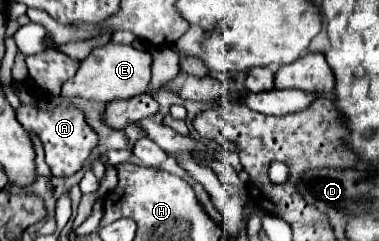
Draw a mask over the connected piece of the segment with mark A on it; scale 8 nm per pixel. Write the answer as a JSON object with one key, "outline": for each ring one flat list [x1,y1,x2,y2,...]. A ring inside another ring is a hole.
{"outline":[[62,98,60,106,56,106,52,110,42,110,32,104,20,104,20,106,22,108,16,110,16,120,24,126,24,130,28,130,40,138,40,142,44,146,44,154,46,154,46,164,50,166,52,174,66,178,66,176,72,176,74,172,82,170,86,158,98,144,98,134,86,122,84,112,80,108,76,108,70,98]]}

